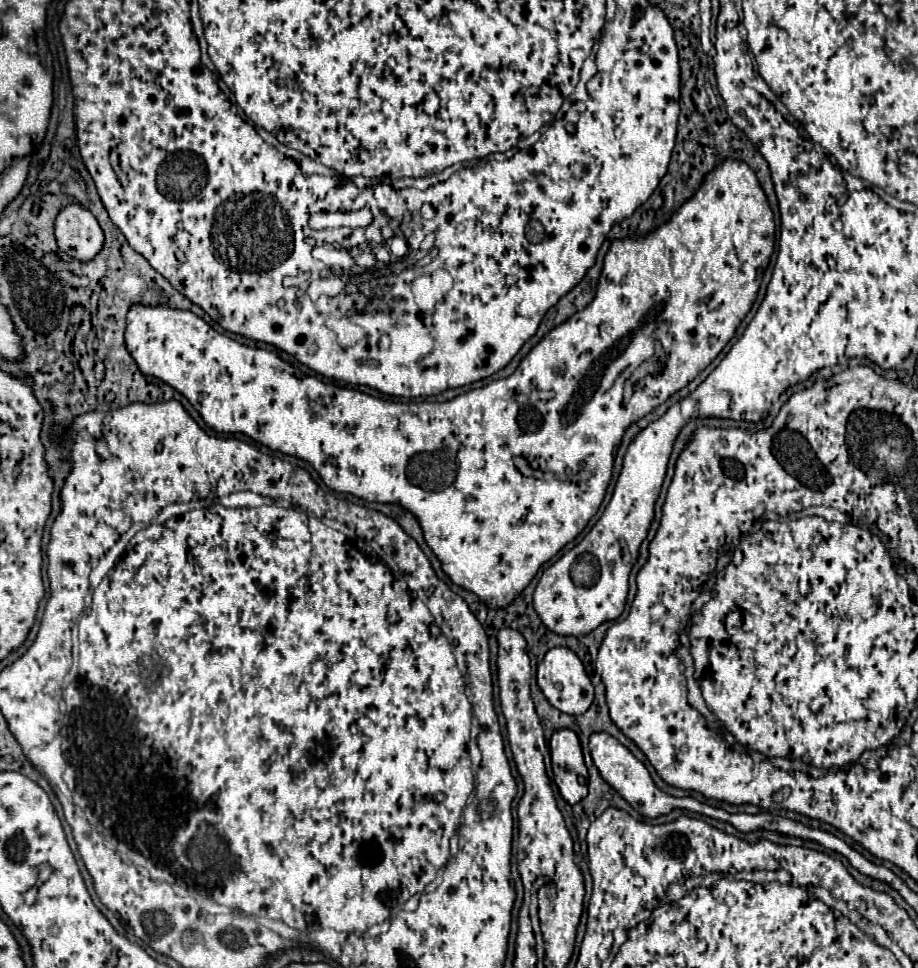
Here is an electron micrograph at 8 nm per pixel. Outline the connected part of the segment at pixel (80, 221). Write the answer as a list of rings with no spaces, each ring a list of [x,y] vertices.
[[[80,204],[64,206],[54,224],[58,248],[76,260],[92,260],[104,244],[98,220]]]

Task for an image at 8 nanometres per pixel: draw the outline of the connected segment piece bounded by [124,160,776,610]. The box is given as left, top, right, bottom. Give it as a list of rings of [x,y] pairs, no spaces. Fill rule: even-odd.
[[[722,160],[716,164],[712,172],[708,172],[700,184],[700,188],[694,192],[692,198],[688,198],[672,216],[668,222],[658,226],[656,230],[642,234],[642,236],[628,236],[622,240],[614,240],[606,258],[604,258],[604,268],[596,286],[596,296],[594,300],[580,312],[572,314],[566,322],[558,324],[552,328],[520,362],[520,366],[514,370],[504,380],[494,380],[488,386],[470,390],[466,394],[456,396],[454,400],[448,402],[408,402],[404,404],[394,404],[394,402],[374,402],[370,396],[350,390],[350,388],[340,388],[336,384],[326,384],[322,380],[316,380],[314,376],[304,376],[300,380],[300,370],[294,368],[292,364],[284,362],[276,352],[262,350],[262,348],[248,348],[238,344],[236,340],[218,334],[214,328],[210,328],[202,318],[192,314],[190,310],[178,310],[178,308],[168,308],[168,306],[146,306],[146,304],[132,304],[126,316],[126,348],[134,362],[138,364],[140,372],[144,376],[158,378],[178,390],[182,396],[188,398],[188,402],[200,412],[202,420],[214,428],[216,432],[240,432],[246,434],[248,438],[268,446],[270,450],[288,454],[288,456],[298,456],[314,466],[314,470],[322,476],[328,488],[336,492],[348,492],[354,494],[362,500],[368,502],[382,502],[382,504],[398,504],[402,508],[408,508],[420,522],[420,528],[424,532],[426,544],[432,548],[436,558],[442,564],[444,574],[460,588],[474,592],[482,604],[490,610],[498,608],[508,608],[520,594],[522,590],[532,582],[536,576],[538,568],[546,564],[552,556],[556,556],[568,542],[572,542],[588,524],[588,520],[598,512],[598,506],[602,504],[604,492],[610,484],[612,478],[612,464],[614,464],[614,454],[620,446],[624,430],[646,416],[652,408],[668,400],[676,390],[684,388],[690,380],[694,380],[728,344],[728,340],[734,336],[736,328],[740,326],[742,318],[750,312],[758,290],[762,282],[762,274],[770,262],[770,256],[774,252],[774,214],[768,204],[768,198],[764,196],[764,190],[760,188],[760,182],[756,180],[756,172],[748,168],[742,160]],[[650,364],[652,374],[642,378],[640,382],[630,382],[634,372],[642,366]],[[516,458],[524,458],[528,466],[520,468]]]

